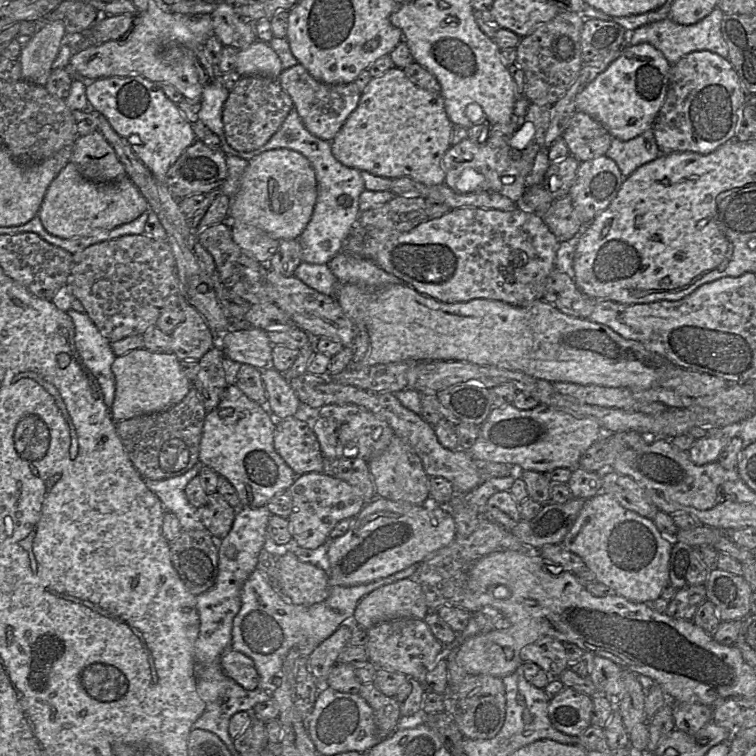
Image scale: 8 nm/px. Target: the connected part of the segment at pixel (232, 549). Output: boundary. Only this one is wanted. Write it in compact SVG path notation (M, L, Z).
M267 506L258 508L240 507L231 530L218 541L218 573L214 585L206 592L196 596L200 620L199 635L195 642L194 675L197 693L205 702L205 710L193 724L193 729L202 729L216 734L232 753L238 753L229 735L231 717L237 712L252 712L255 705L267 701L271 694L257 688L245 690L228 677L221 667L222 654L231 647L233 620L241 608L243 584L256 569L258 556L268 542L267 525L271 513Z

